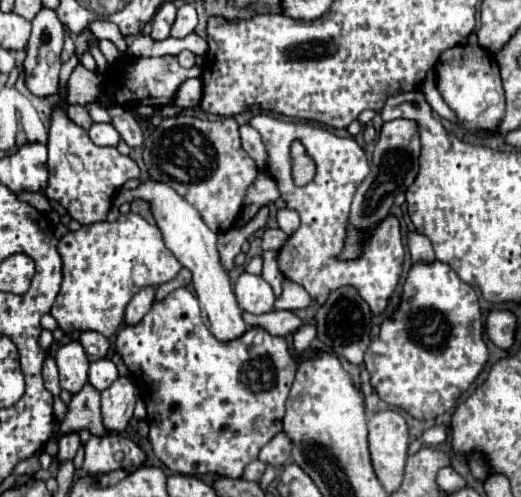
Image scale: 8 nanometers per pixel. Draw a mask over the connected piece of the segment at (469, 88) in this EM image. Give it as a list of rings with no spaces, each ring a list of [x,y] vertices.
[[[472,32],[466,42],[444,50],[438,56],[434,72],[444,102],[456,112],[466,130],[494,130],[498,126],[498,120],[504,116],[504,90],[500,70],[494,58],[486,50],[482,50],[482,46],[478,46],[476,32]]]

